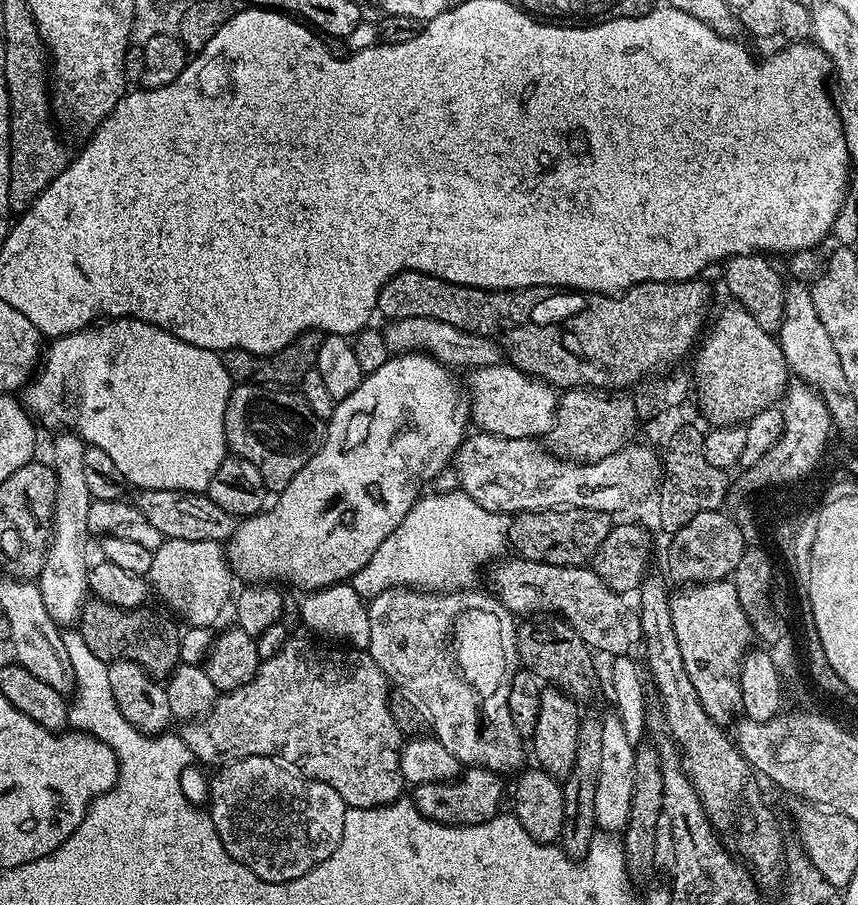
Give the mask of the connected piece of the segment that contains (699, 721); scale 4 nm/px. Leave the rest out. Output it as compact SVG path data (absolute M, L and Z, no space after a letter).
M645 575L638 589L638 615L642 648L643 651L648 651L656 692L660 695L664 720L668 723L668 732L676 739L676 744L684 755L682 767L688 774L688 781L694 786L704 812L723 840L725 848L733 857L743 861L761 889L779 889L786 867L786 847L784 848L784 836L780 833L780 824L776 821L775 814L764 805L764 796L760 793L761 781L736 747L733 737L729 733L727 736L724 733L727 731L716 724L714 718L706 714L706 710L702 710L702 701L694 691L690 674L686 674L682 650L678 647L678 638L674 634L669 581L661 576Z

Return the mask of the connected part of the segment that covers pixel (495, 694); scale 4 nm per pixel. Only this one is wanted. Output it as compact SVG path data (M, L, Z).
M391 588L382 594L378 594L372 600L367 601L368 617L370 618L370 642L366 651L369 656L374 658L374 662L384 671L385 676L395 687L401 688L406 695L414 698L414 702L418 702L418 706L422 706L422 710L426 710L426 714L432 723L431 735L440 740L442 746L446 746L446 750L450 750L450 754L454 754L454 758L460 760L461 765L474 768L489 768L491 772L497 774L505 774L504 772L512 771L515 773L521 767L519 764L524 760L524 752L526 756L525 741L522 739L520 731L514 726L514 718L510 718L510 706L508 705L512 679L522 668L520 655L516 649L516 629L518 624L517 621L512 621L515 620L513 613L509 612L496 599L495 595L489 594L487 591L485 591L486 593L476 591L426 592L415 588Z

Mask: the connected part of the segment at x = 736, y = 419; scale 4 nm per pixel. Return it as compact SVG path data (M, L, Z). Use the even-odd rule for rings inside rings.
M728 302L703 340L699 345L700 353L699 348L695 353L696 365L690 372L694 377L694 396L700 399L700 408L706 419L713 420L713 425L743 425L762 409L773 407L784 394L790 382L785 355L777 337L762 330L750 310Z

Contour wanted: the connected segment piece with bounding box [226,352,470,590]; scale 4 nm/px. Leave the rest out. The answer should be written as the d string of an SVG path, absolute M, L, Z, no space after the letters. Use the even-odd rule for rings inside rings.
M405 352L403 354L393 355L378 370L367 373L364 381L350 394L346 399L339 401L336 408L332 411L332 416L326 421L326 431L324 433L324 445L294 474L290 486L286 486L275 497L274 503L267 510L260 513L259 516L249 516L241 519L237 523L236 530L232 534L232 539L227 541L226 555L227 561L231 565L233 573L237 577L241 576L244 582L280 582L276 580L289 580L292 584L297 584L303 590L315 590L318 588L328 588L331 584L342 584L351 581L358 570L362 570L374 558L374 550L394 534L398 522L406 518L406 514L415 506L416 501L420 499L425 491L424 484L428 484L444 467L453 463L456 451L466 439L466 433L470 428L470 400L460 388L452 381L453 373L445 365L439 364L434 357L423 352Z

